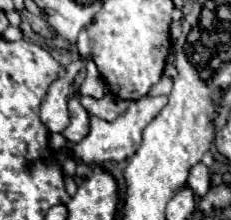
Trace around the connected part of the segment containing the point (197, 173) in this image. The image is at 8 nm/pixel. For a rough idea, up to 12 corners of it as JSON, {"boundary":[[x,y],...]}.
{"boundary":[[195,164],[187,186],[203,198],[209,190],[209,168]]}

